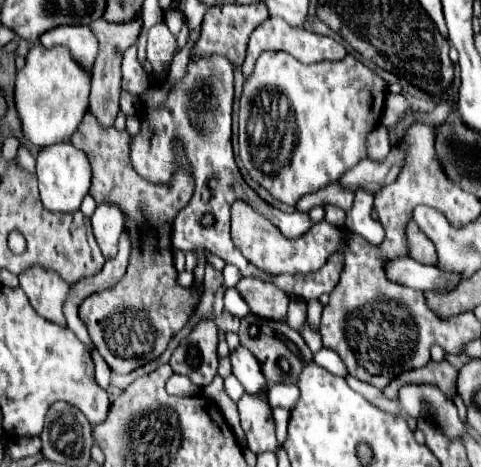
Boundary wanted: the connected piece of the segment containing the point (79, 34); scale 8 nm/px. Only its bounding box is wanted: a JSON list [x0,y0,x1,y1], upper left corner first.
[40,26,98,68]

